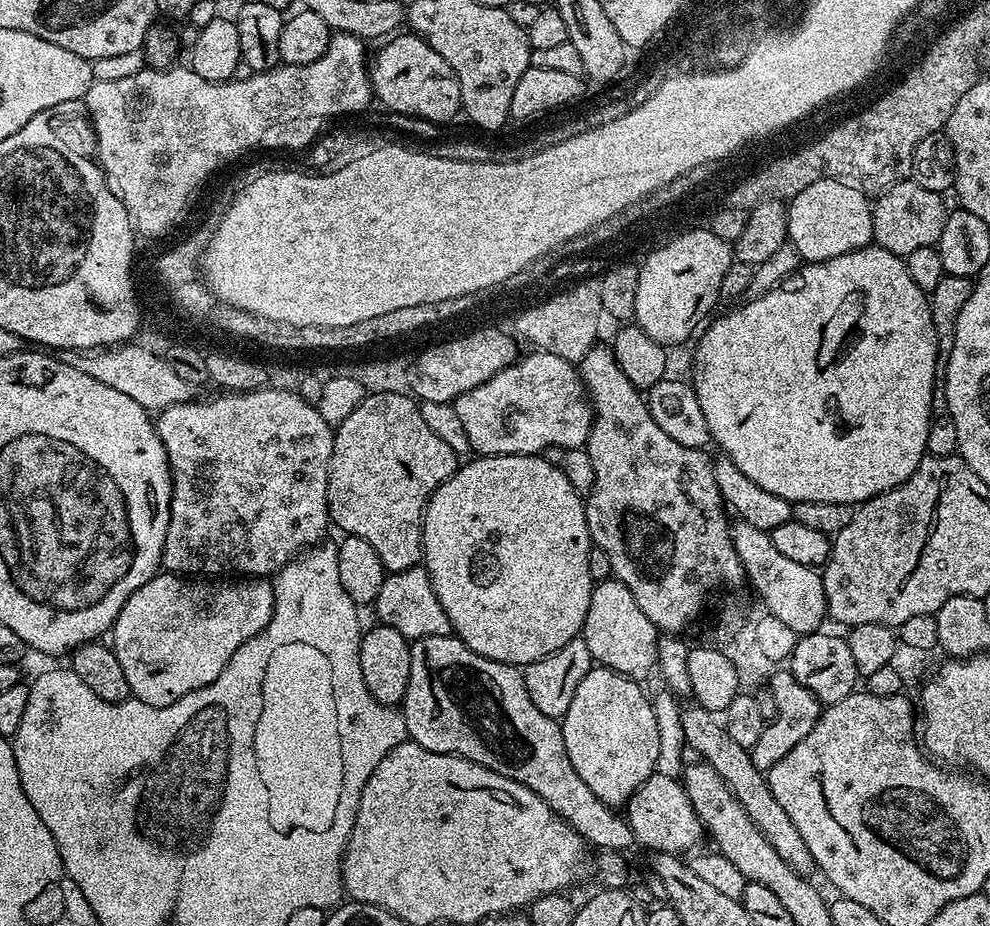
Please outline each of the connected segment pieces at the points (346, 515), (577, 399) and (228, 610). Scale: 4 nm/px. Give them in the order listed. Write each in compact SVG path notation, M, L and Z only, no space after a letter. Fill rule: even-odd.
M369 391L365 395L364 401L350 413L350 418L335 425L334 450L328 460L328 515L331 523L335 527L337 524L342 530L341 533L370 542L370 546L374 546L374 550L378 550L378 558L382 558L382 566L388 572L410 570L421 563L424 554L424 508L427 506L429 498L434 494L434 490L438 490L438 486L442 486L442 482L449 480L458 467L456 452L450 450L450 446L446 446L446 442L442 442L442 438L438 438L438 434L434 434L434 430L430 430L430 426L426 426L420 413L420 404L411 395L401 392Z
M539 350L529 351L529 356L521 355L515 364L507 364L493 374L489 380L482 381L478 386L463 392L454 402L456 413L459 420L462 421L462 430L466 430L469 449L473 453L481 456L535 456L542 453L548 446L570 448L583 448L588 443L588 435L592 429L592 417L594 415L591 404L588 403L588 397L584 390L584 383L580 380L580 373L577 365L566 358L558 358L558 354L550 354Z
M161 571L146 586L138 586L110 629L111 647L126 674L132 696L155 708L170 706L194 690L214 682L234 650L254 638L272 620L274 590L268 578L185 578Z

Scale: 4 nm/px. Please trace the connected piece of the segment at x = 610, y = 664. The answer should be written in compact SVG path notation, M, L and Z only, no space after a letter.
M618 579L593 583L582 639L599 667L609 668L637 682L644 682L657 667L658 629L650 618L646 618L646 614L642 614L638 602L634 602L634 594L630 594L630 590L626 590Z

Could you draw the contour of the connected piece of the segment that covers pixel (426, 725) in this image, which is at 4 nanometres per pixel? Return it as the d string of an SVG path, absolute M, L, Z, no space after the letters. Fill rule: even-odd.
M455 634L413 640L410 647L410 682L402 701L402 722L411 743L434 754L450 752L470 762L478 762L514 782L522 782L522 786L534 790L534 794L538 794L538 798L542 798L542 802L546 802L546 806L561 816L593 849L611 849L624 854L628 847L636 844L627 819L604 804L602 798L598 798L598 794L578 778L578 770L574 770L570 754L566 754L563 727L534 706L526 690L523 671L517 665L482 658L482 654L474 654L474 650L470 650L470 646L462 643Z

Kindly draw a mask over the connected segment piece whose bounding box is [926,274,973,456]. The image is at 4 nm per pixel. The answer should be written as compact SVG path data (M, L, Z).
M945 275L938 286L930 293L928 305L932 311L932 321L936 331L936 365L934 366L934 394L932 395L932 417L930 430L926 434L927 455L954 456L958 452L958 429L954 427L954 418L950 418L950 406L946 402L946 370L950 362L950 350L954 346L954 334L958 314L962 314L962 306L966 306L966 298L970 298L973 281L966 276Z

